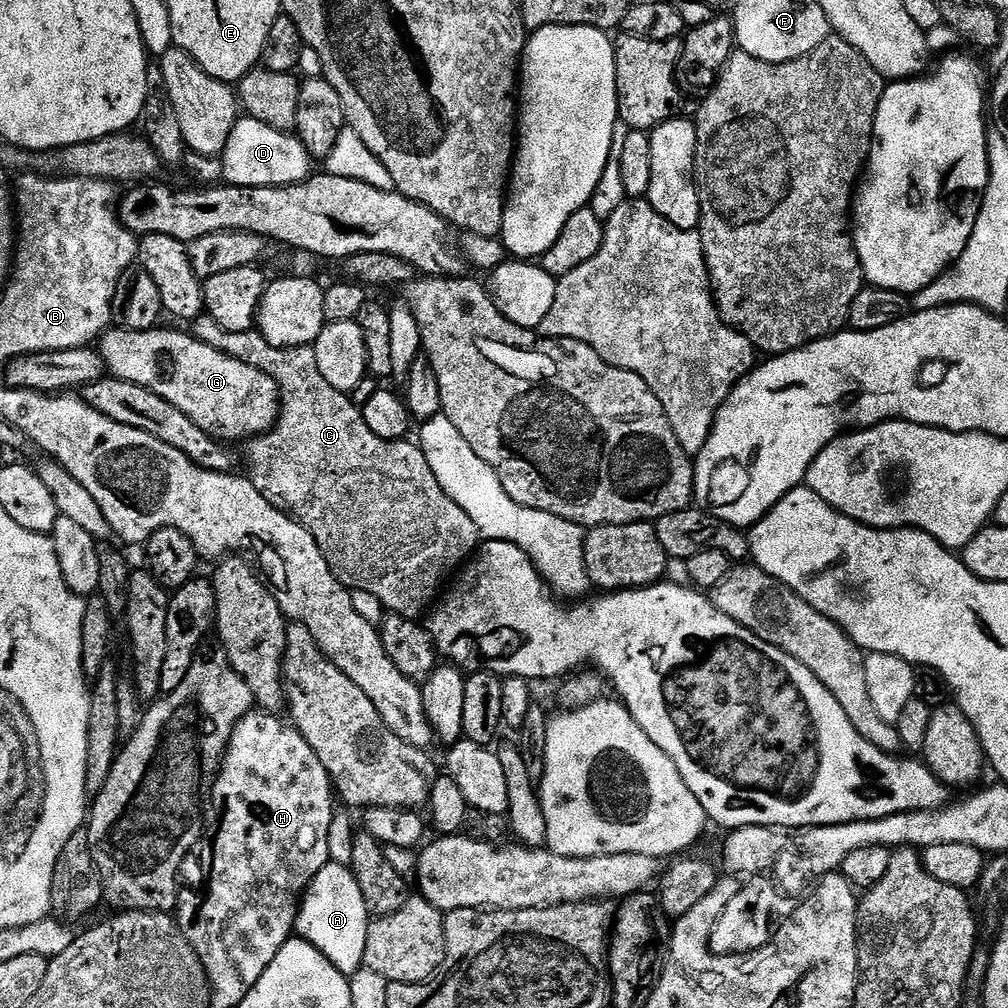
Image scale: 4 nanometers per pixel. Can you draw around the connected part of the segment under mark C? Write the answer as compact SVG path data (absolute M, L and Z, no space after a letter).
M207 314L195 321L194 334L228 356L262 370L280 387L282 407L275 428L262 436L251 437L243 445L242 464L248 467L247 475L258 494L300 521L316 539L330 570L345 588L374 594L389 613L397 616L411 620L423 617L433 607L444 576L451 577L475 553L482 537L470 514L442 490L419 443L412 441L411 444L408 438L383 440L374 434L363 421L361 405L355 404L349 393L334 390L322 378L315 347L270 346L259 331L234 334L222 330Z

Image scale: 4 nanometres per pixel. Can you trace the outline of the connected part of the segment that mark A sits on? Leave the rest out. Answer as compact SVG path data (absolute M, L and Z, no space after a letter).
M329 862L325 868L318 870L301 899L295 931L299 939L309 940L343 976L350 978L359 968L365 967L369 923L370 913L351 867Z

